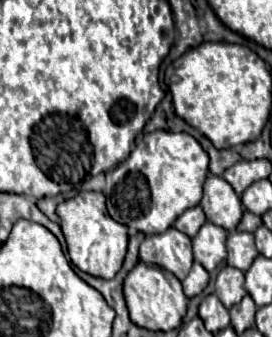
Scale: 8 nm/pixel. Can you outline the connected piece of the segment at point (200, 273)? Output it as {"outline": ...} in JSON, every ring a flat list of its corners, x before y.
{"outline":[[195,262,191,272,187,274,187,278,183,280,183,292,187,298,193,298,193,296,201,294,207,284,209,284,209,272,199,262]]}

